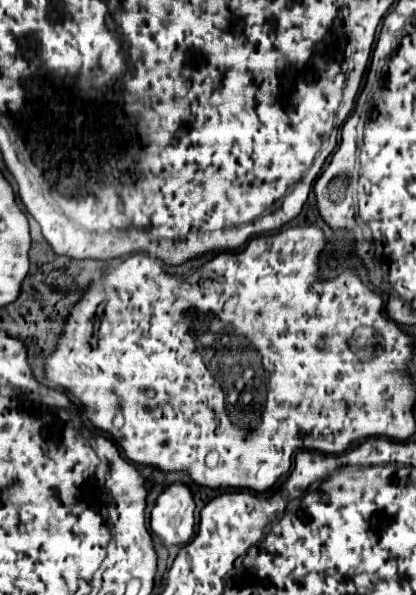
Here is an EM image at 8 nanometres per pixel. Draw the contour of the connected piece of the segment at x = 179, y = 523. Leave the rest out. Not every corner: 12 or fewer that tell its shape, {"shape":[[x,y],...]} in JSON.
{"shape":[[184,484],[168,486],[150,514],[166,548],[194,534],[194,500]]}

